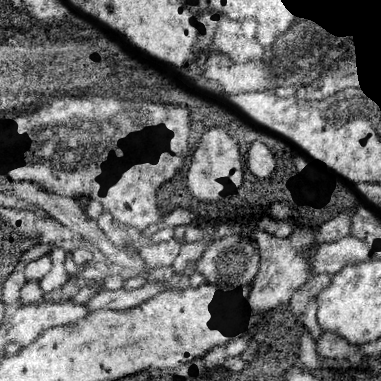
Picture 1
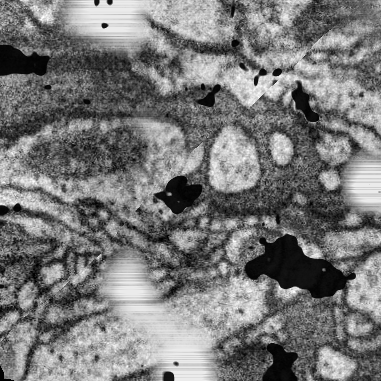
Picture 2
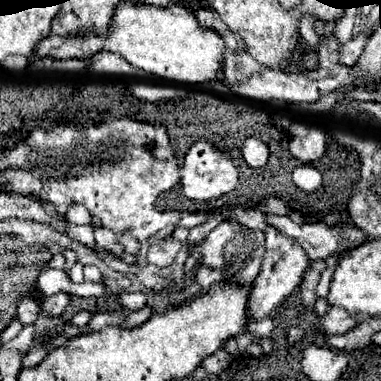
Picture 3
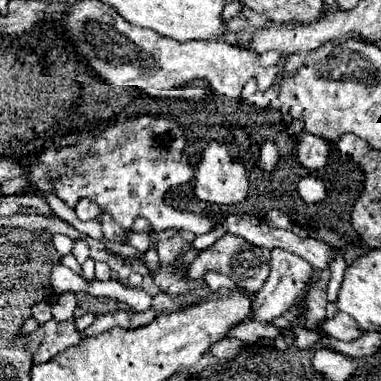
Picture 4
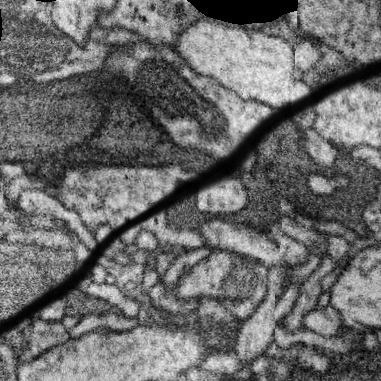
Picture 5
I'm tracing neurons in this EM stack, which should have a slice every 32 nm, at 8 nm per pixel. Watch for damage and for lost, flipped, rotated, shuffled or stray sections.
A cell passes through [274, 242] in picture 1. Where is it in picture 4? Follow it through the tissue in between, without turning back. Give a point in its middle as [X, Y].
[289, 270]

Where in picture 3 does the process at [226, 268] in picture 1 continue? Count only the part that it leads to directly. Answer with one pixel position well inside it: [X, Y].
[240, 253]

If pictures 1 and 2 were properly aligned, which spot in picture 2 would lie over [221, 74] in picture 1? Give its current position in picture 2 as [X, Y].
[244, 50]

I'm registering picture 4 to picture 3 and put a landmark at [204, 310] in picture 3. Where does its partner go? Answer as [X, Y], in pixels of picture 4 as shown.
[213, 304]

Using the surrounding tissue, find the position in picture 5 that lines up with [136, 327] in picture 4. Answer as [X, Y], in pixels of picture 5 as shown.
[122, 327]

